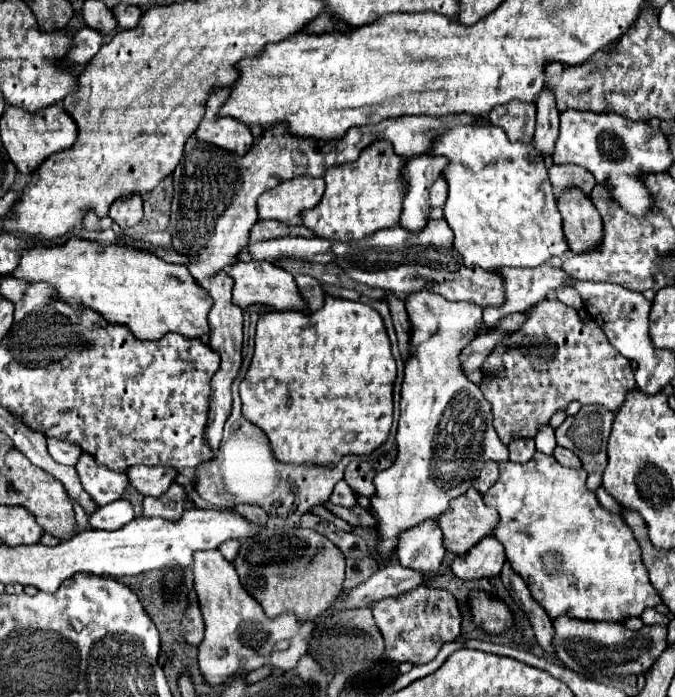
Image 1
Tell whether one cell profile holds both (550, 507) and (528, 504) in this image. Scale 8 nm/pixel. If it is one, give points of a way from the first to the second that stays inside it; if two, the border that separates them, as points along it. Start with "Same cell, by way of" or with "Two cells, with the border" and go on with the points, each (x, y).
Same cell, by way of (540, 510)

